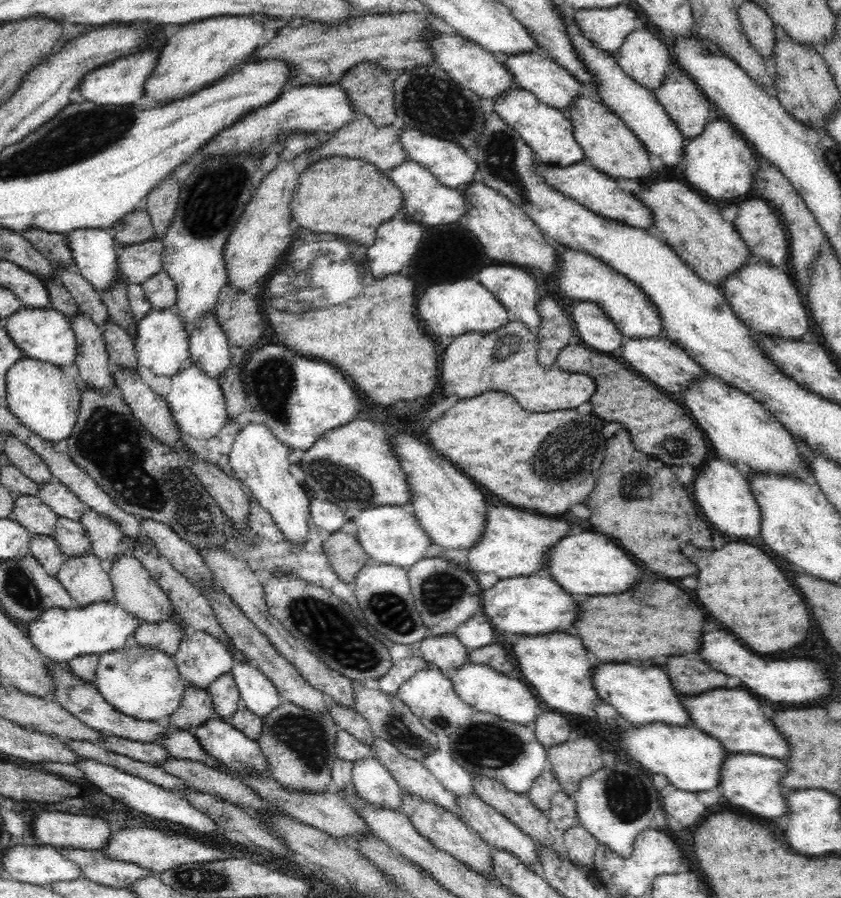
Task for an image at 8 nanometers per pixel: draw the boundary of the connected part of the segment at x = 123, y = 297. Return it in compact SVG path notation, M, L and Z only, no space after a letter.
M121 276L118 286L101 291L103 301L107 305L110 322L121 326L130 337L136 338L136 320L133 317L127 297L127 283Z

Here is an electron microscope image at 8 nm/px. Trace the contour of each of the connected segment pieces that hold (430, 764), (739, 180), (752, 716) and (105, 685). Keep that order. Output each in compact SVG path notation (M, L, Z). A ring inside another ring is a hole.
M432 748L428 750L428 754L424 754L421 761L442 783L442 786L455 797L460 794L475 794L472 788L472 776L452 759L450 752Z
M726 120L708 122L704 130L688 141L684 178L693 189L700 190L708 198L730 202L750 192L759 155L750 148L743 135Z
M712 690L700 694L700 696L689 696L680 694L685 708L691 712L691 725L704 731L706 734L714 735L720 740L729 754L756 754L768 756L769 758L788 759L793 752L786 739L786 735L778 732L770 724L770 720L764 716L762 702L756 700L750 692L746 690Z
M128 643L124 647L104 654L82 654L67 662L80 679L93 683L106 702L118 712L134 719L166 723L167 719L181 706L188 681L182 679L178 665L172 655L155 647Z

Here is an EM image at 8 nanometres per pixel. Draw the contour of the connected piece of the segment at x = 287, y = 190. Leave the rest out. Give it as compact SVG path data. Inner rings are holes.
M296 156L293 160L282 159L277 166L270 167L268 175L255 188L231 237L224 248L227 260L228 282L233 290L248 292L250 286L268 276L280 258L290 249L292 238L300 226L292 219L291 202L293 190L300 173L309 166L307 157ZM298 170L298 171L297 171Z

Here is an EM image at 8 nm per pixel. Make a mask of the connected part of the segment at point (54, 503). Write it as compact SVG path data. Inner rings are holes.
M57 479L51 480L39 488L39 497L46 503L54 514L64 518L80 519L85 504L68 487Z

